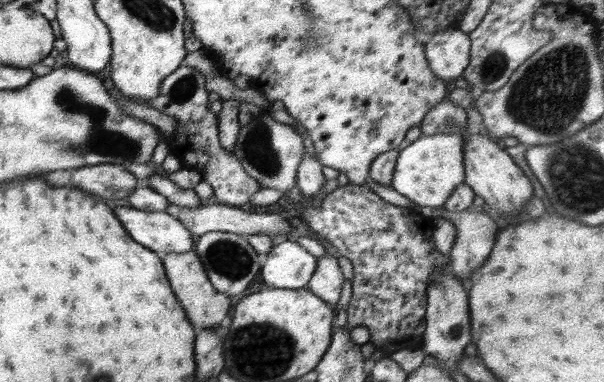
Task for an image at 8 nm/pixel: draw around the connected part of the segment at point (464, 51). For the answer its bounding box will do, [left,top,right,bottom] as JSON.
[424,27,470,82]

